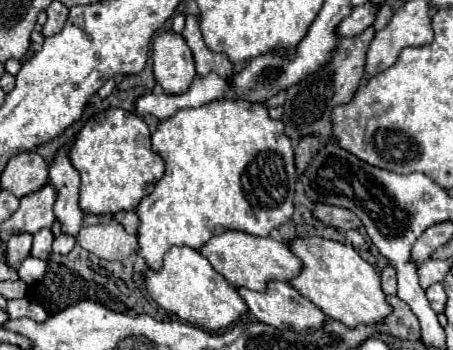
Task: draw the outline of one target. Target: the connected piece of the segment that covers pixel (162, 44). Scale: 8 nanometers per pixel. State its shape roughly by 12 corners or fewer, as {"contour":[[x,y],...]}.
{"contour":[[185,38],[153,42],[153,72],[165,94],[191,86],[195,62]]}

